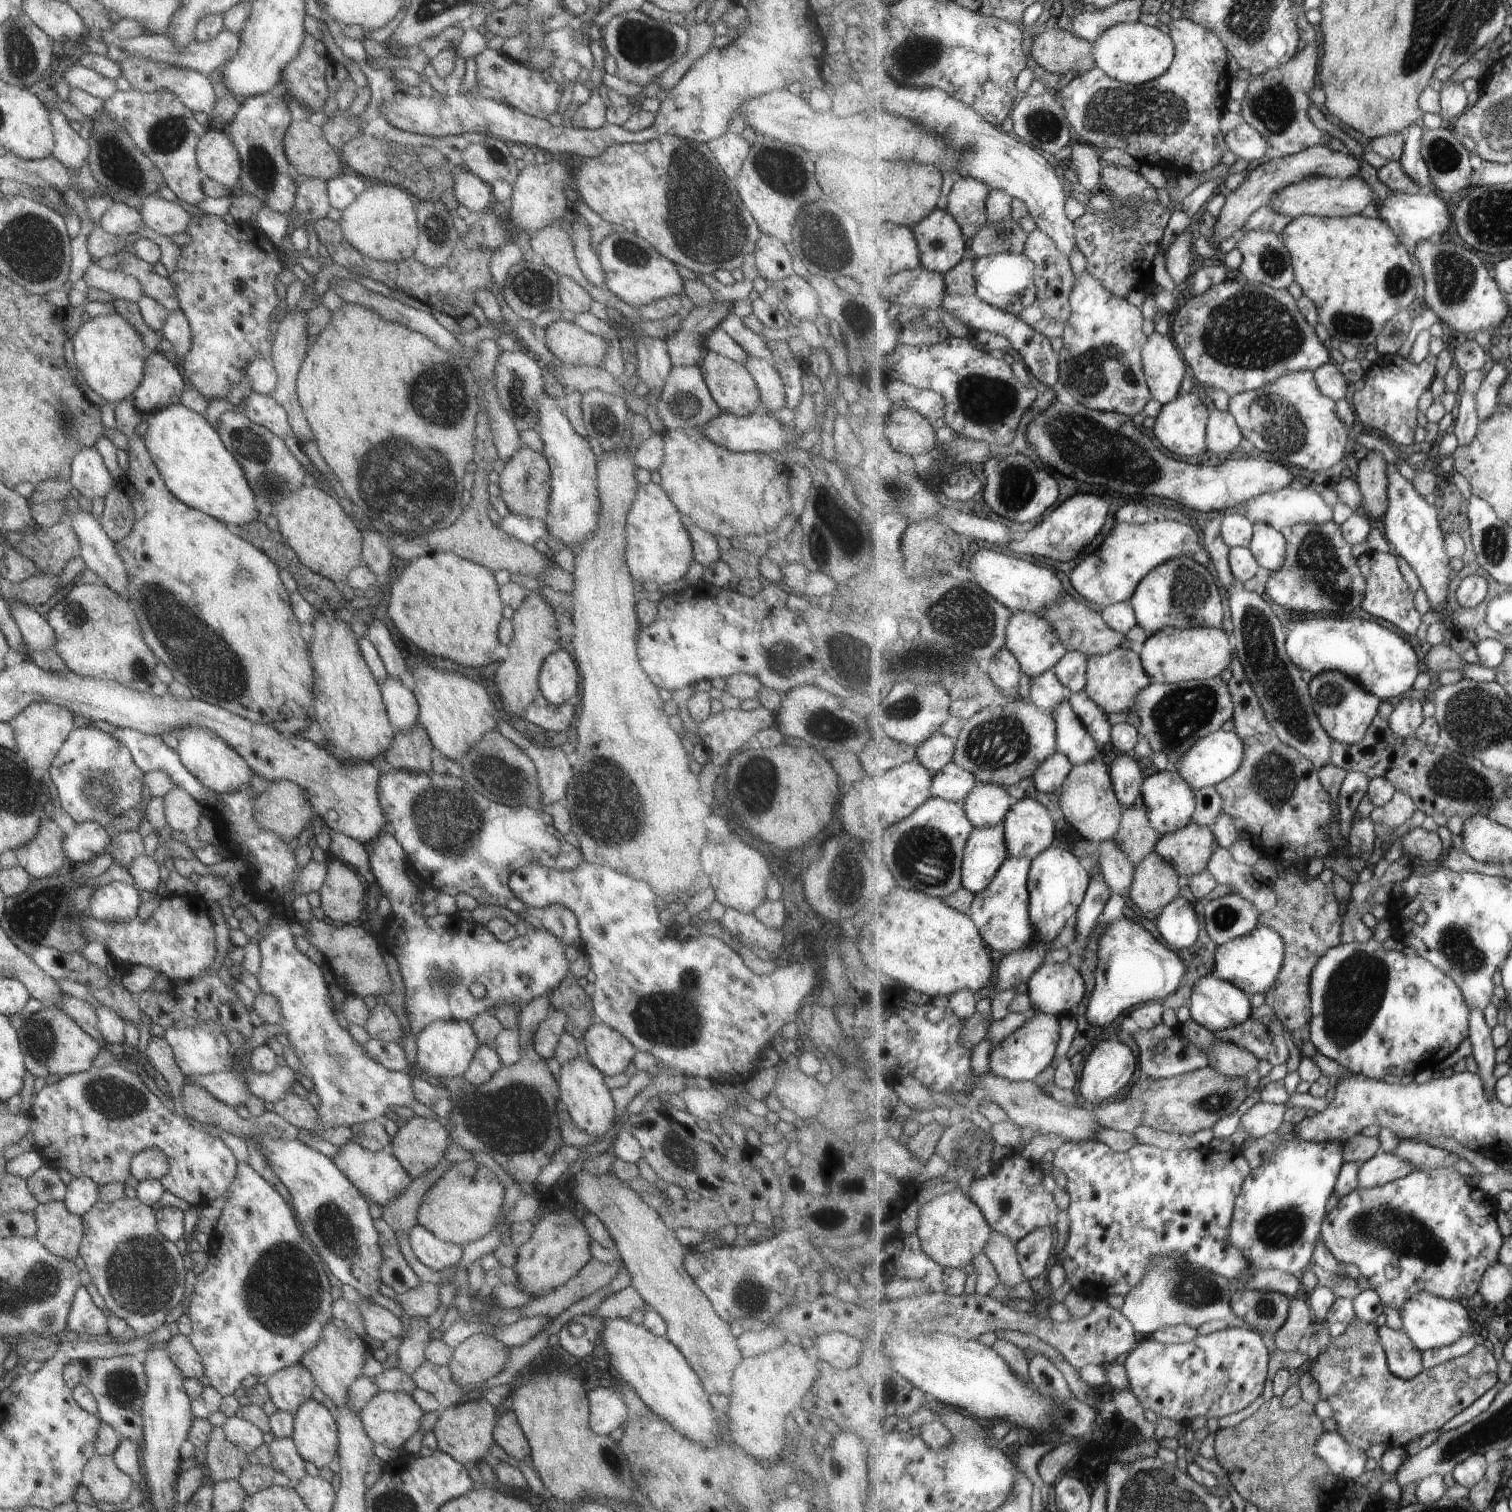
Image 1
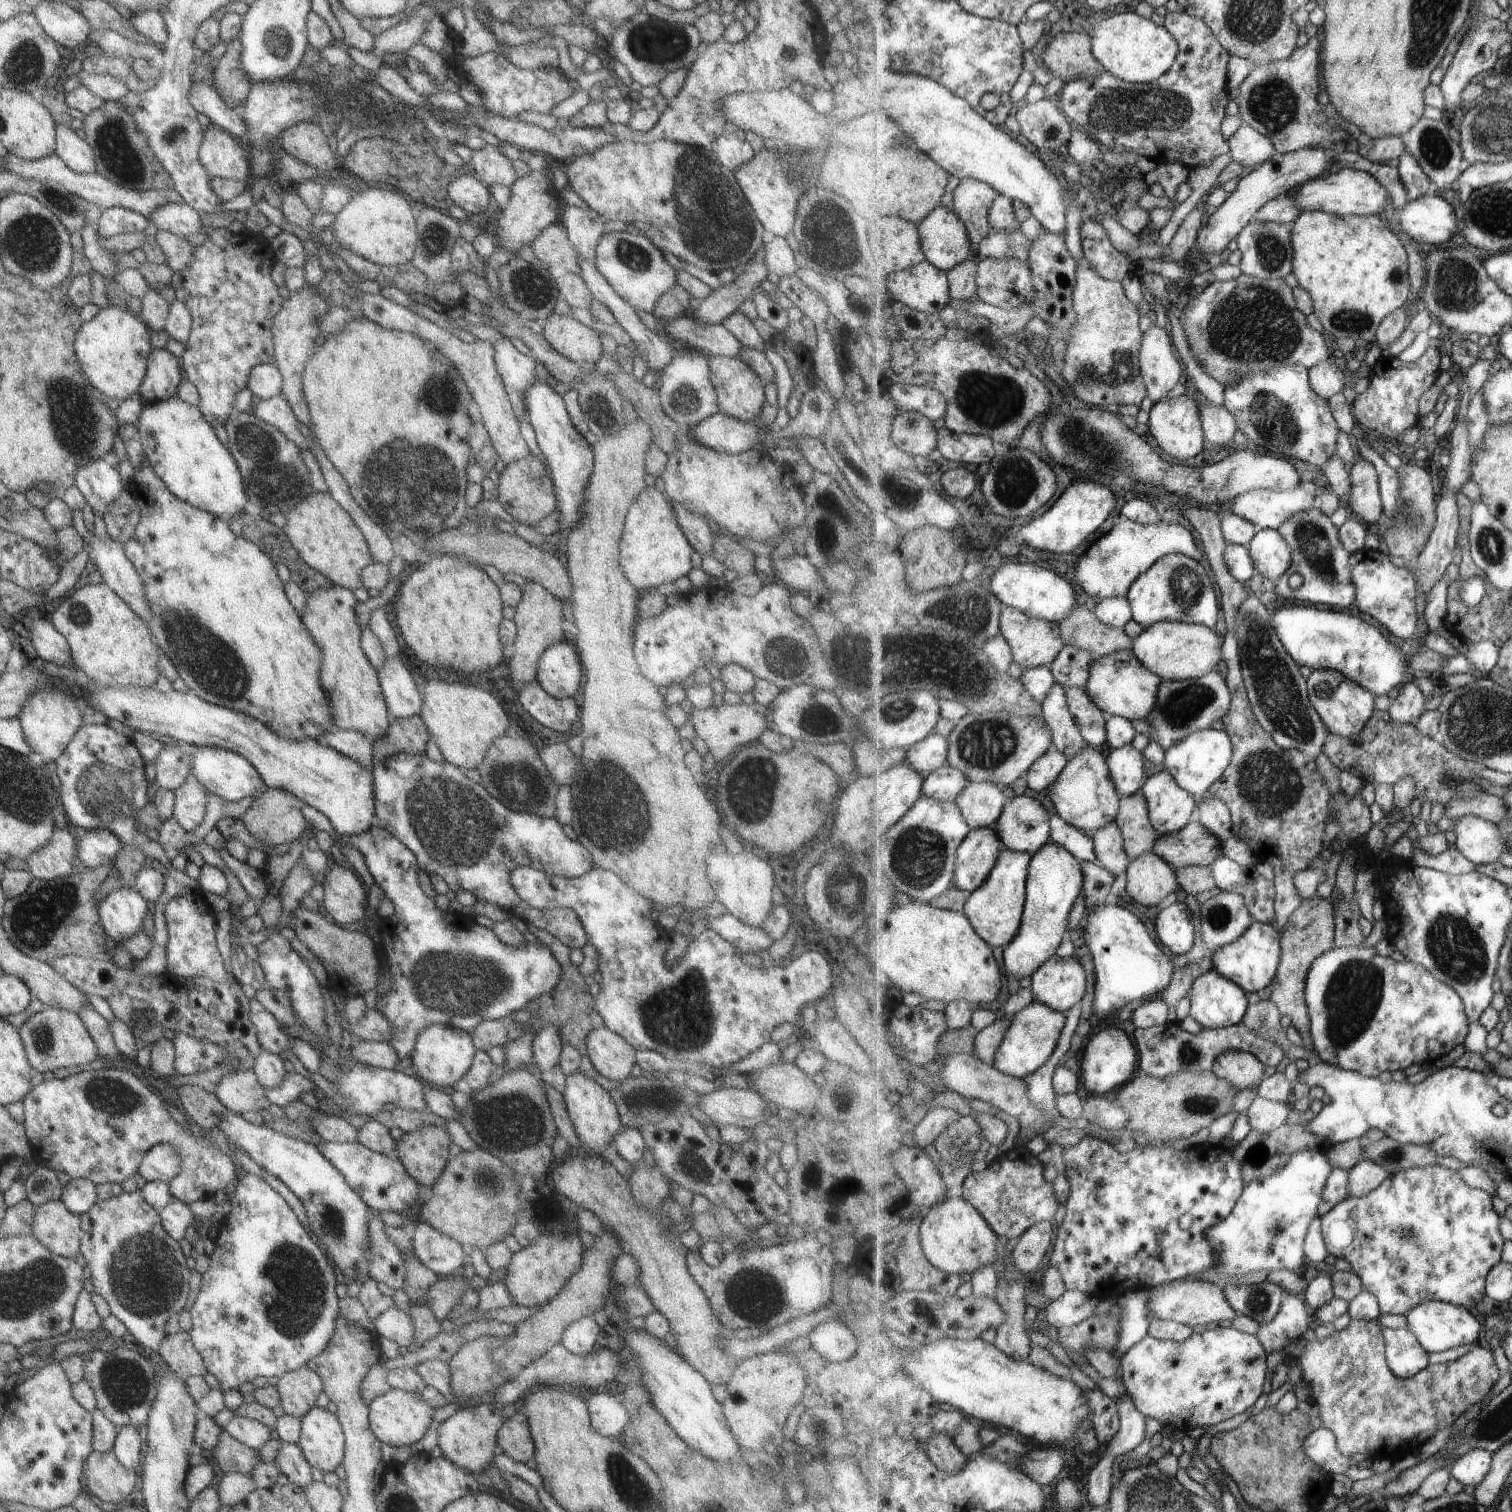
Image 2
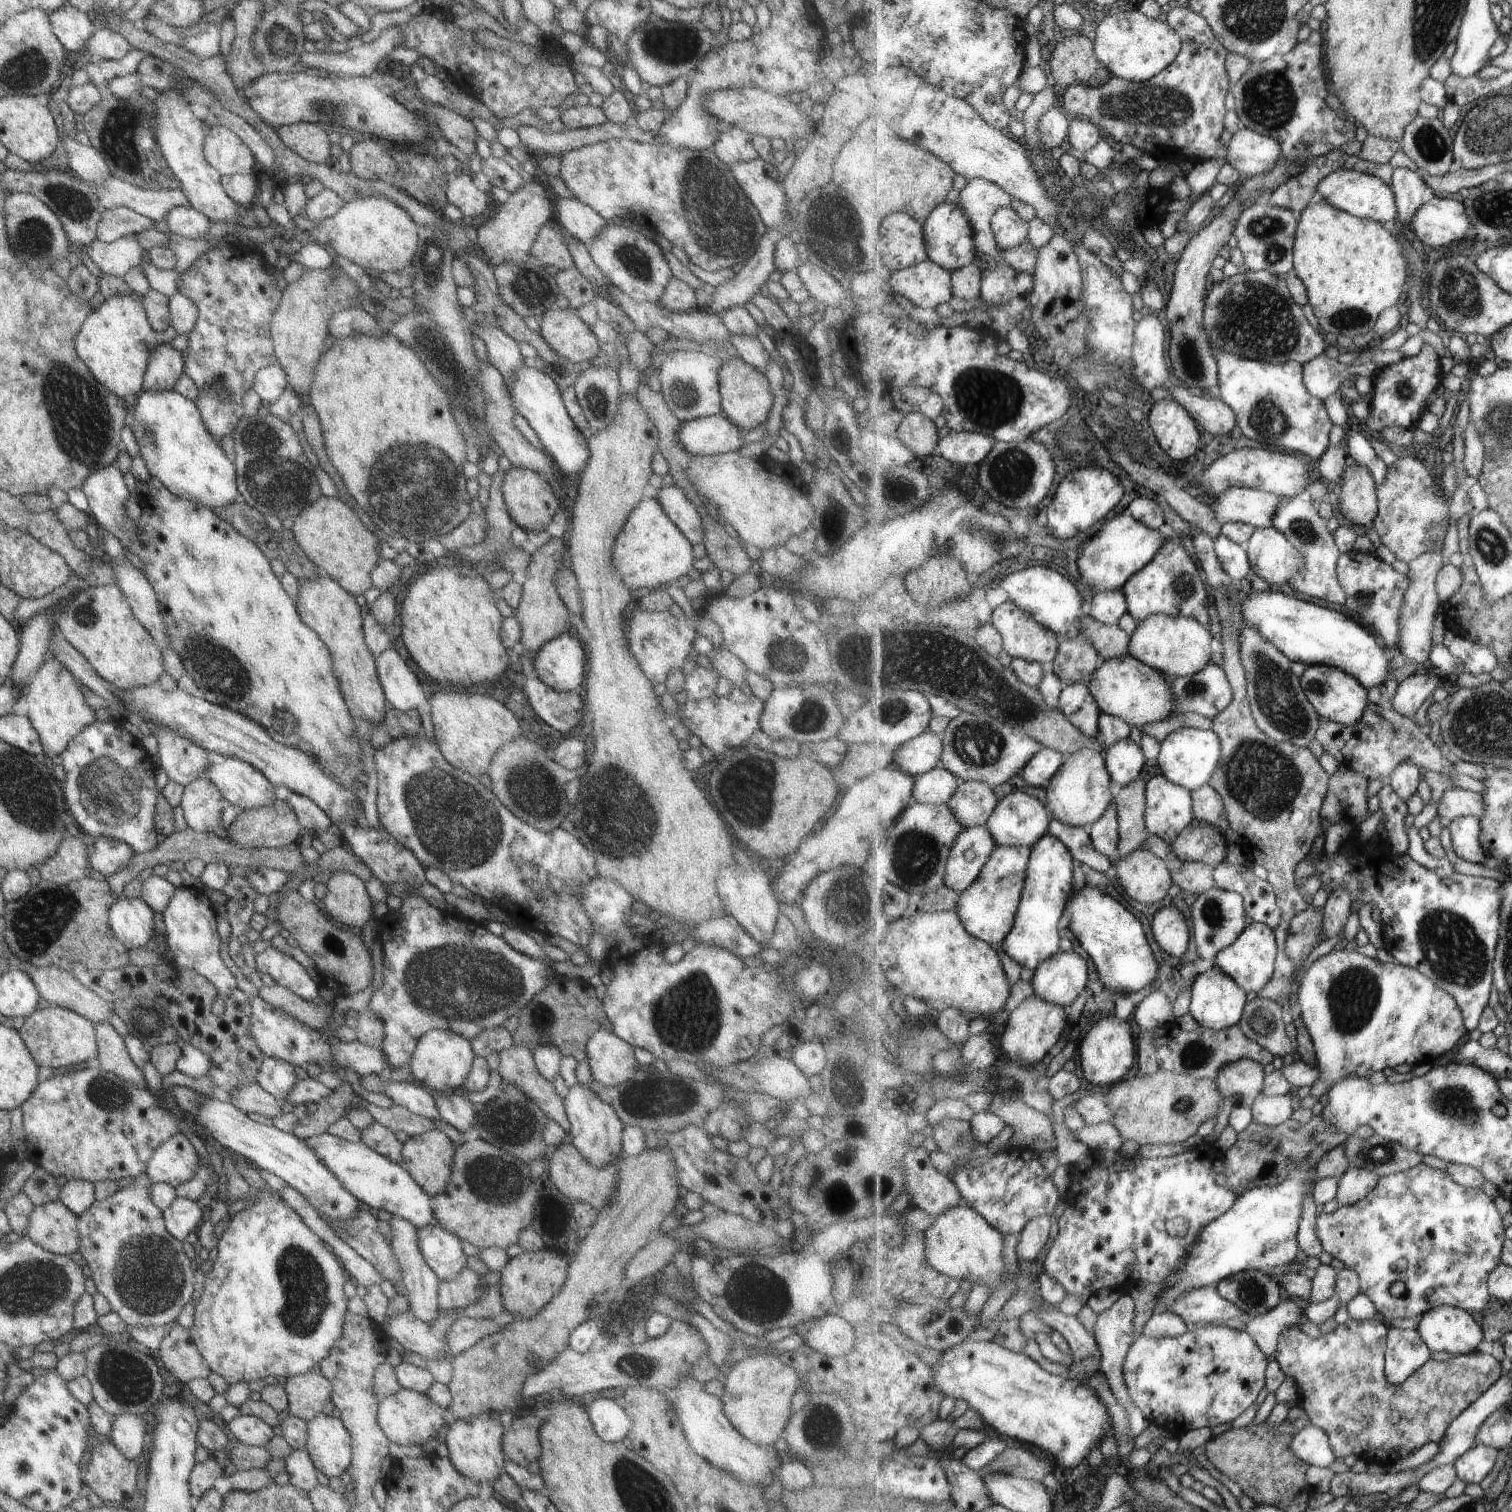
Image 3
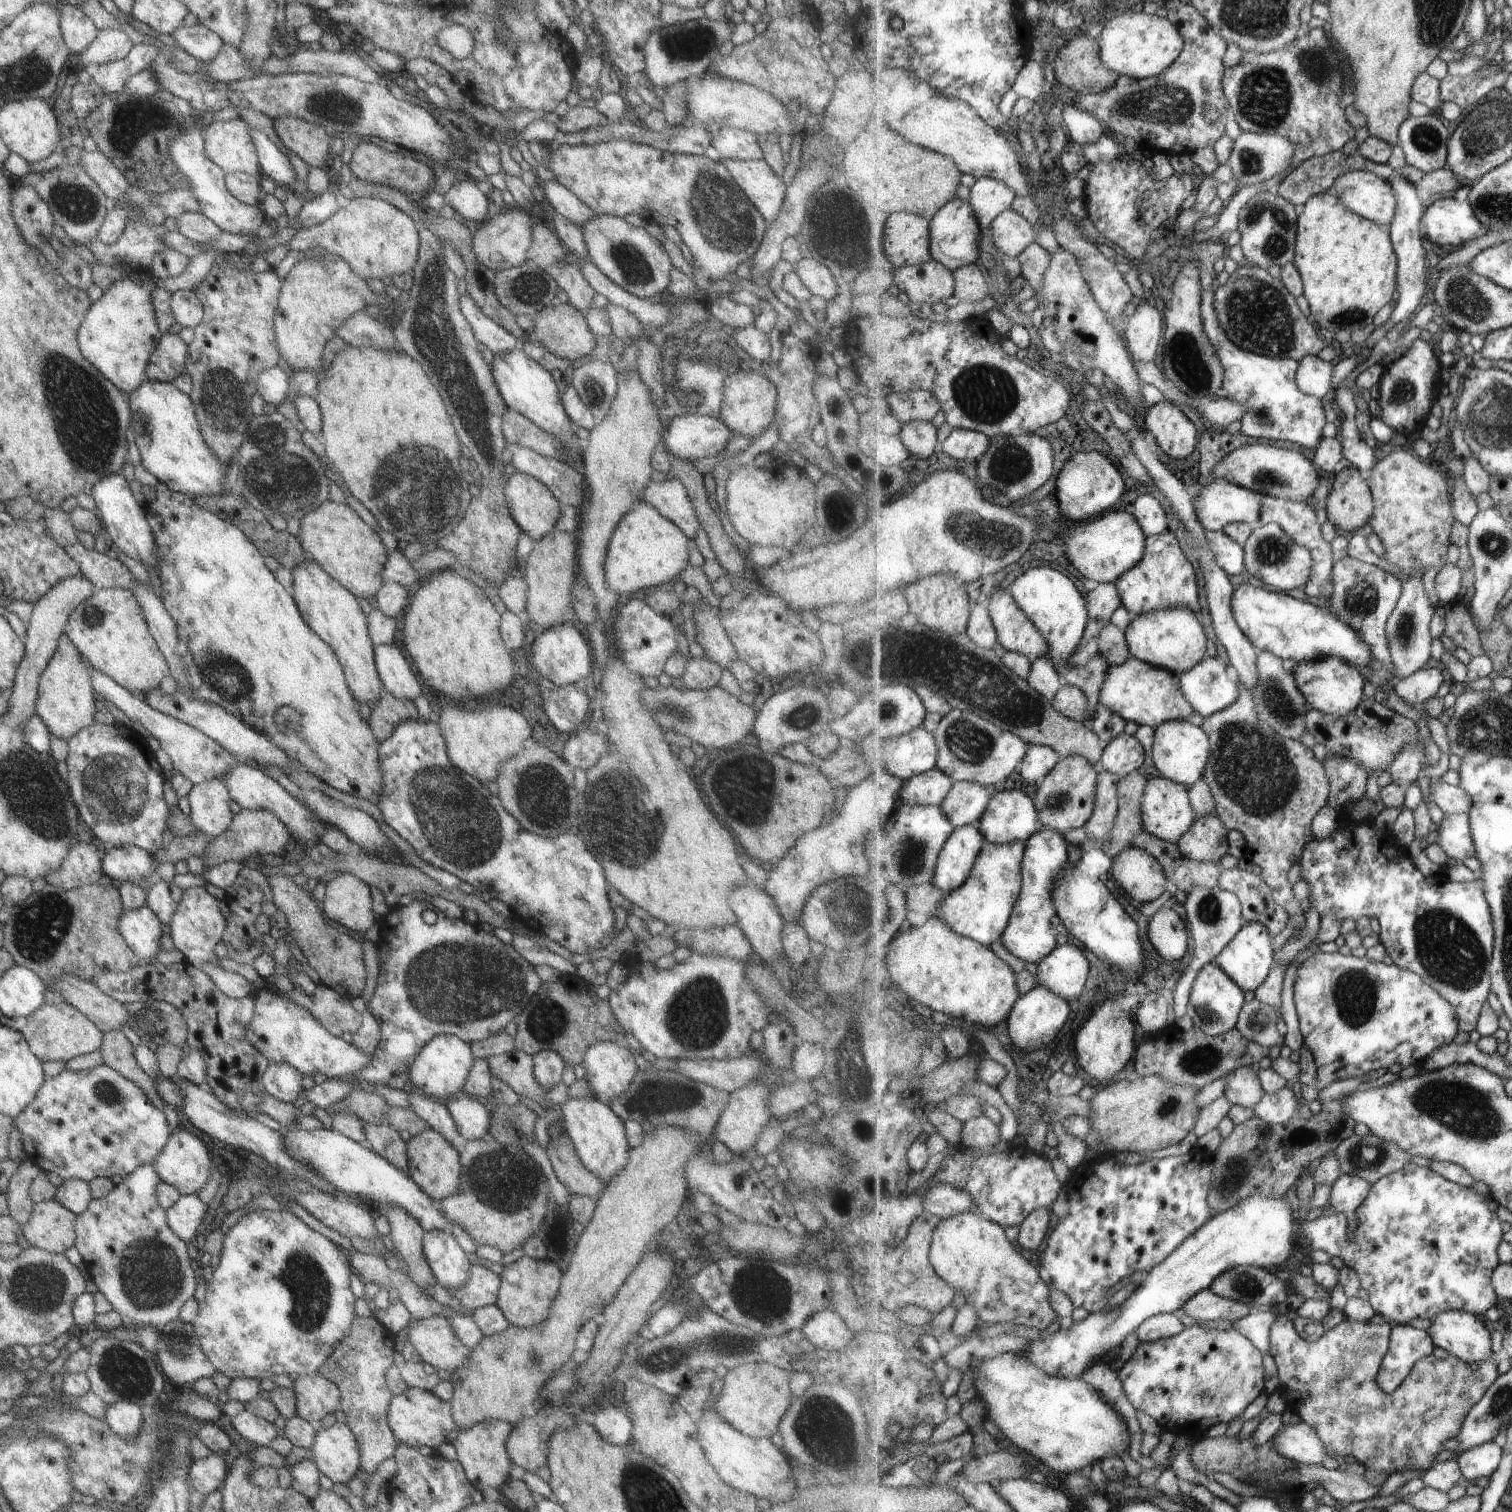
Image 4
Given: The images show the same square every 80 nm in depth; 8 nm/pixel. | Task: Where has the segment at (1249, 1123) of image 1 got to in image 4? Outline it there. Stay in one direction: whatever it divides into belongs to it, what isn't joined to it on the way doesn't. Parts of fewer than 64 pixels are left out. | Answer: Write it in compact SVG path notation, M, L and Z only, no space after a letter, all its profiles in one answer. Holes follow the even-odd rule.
M1285 1086L1283 1090L1277 1090L1273 1094L1265 1093L1254 1109L1257 1117L1274 1125L1291 1120L1296 1114L1296 1104L1299 1110L1299 1099L1295 1092L1289 1086Z

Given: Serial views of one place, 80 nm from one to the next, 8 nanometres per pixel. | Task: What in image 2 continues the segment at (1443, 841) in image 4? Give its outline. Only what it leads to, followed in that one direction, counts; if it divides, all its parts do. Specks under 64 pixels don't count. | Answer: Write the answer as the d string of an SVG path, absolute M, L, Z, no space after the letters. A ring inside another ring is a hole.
M1466 815L1454 824L1454 844L1466 858L1481 866L1498 862L1508 852L1507 838L1499 826L1489 820Z

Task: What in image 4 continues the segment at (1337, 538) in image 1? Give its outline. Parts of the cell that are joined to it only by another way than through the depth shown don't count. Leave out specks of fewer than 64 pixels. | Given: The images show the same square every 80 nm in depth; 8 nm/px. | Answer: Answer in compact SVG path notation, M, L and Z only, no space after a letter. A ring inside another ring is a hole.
M1269 495L1260 496L1261 516L1259 525L1269 523L1277 523L1283 530L1286 530L1301 546L1306 546L1314 558L1314 573L1308 584L1304 586L1304 592L1308 596L1320 597L1324 596L1326 600L1330 600L1334 591L1332 574L1334 569L1334 556L1332 544L1324 537L1322 526L1317 520L1315 509L1307 506L1304 501L1286 501Z

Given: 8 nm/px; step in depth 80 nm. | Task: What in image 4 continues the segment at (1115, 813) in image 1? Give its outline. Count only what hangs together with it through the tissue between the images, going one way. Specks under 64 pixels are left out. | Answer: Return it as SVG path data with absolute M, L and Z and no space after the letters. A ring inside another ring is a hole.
M1080 756L1061 759L1043 782L1037 785L1033 800L1040 821L1063 834L1083 829L1095 810L1097 779L1095 762Z

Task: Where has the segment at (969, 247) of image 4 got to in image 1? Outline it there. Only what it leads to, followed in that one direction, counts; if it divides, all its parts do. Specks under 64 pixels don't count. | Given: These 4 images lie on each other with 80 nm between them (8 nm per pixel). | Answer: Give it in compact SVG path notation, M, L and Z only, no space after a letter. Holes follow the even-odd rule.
M935 210L913 228L925 268L946 277L965 259L967 238L947 210Z

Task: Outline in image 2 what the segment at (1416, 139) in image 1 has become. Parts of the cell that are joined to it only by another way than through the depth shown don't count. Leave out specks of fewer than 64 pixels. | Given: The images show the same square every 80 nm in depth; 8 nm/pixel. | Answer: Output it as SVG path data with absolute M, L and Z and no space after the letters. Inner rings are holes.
M1406 148L1405 154L1399 159L1398 168L1401 174L1401 182L1407 188L1408 202L1413 202L1413 200L1435 191L1434 183L1425 173L1423 166L1419 164L1419 160L1416 160L1415 156L1409 152L1409 148Z

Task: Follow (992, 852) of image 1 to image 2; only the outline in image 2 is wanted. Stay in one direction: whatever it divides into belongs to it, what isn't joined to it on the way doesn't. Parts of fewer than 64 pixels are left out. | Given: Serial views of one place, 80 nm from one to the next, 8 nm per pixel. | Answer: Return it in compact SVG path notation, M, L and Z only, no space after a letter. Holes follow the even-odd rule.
M994 827L972 830L961 842L956 855L957 888L973 893L981 884L985 884L985 878L989 878L1004 850L1004 843Z

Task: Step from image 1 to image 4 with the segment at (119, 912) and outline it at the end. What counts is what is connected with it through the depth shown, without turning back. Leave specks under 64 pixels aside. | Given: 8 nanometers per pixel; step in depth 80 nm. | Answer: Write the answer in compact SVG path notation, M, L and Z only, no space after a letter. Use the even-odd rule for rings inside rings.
M148 907L122 908L118 917L119 935L140 963L152 961L160 951L161 925Z

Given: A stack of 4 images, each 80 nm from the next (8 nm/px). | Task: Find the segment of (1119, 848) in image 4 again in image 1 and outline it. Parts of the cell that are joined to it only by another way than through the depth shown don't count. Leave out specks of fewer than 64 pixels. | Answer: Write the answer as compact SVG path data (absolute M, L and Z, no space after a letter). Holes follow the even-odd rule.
M1143 801L1124 810L1121 830L1115 842L1127 854L1131 864L1136 867L1145 862L1156 850L1161 838L1161 834L1149 822L1148 808Z

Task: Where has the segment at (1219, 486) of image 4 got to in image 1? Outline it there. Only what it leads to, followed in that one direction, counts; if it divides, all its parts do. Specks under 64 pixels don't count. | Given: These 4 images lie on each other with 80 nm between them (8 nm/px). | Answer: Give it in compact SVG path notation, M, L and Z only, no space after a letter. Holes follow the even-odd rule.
M1286 487L1282 490L1259 496L1259 498L1255 498L1247 504L1245 514L1253 522L1265 522L1269 526L1275 526L1277 530L1299 524L1307 524L1307 522L1321 524L1333 522L1333 510L1325 504L1325 500L1319 494L1319 489L1309 487L1301 488L1301 490Z

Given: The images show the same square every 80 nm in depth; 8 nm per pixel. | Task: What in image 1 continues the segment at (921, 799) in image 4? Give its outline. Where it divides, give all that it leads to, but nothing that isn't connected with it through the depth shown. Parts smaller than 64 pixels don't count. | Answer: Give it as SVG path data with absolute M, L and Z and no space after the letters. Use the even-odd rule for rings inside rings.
M951 762L944 770L936 773L933 780L933 794L944 800L963 804L979 784L983 782L979 782L973 772Z

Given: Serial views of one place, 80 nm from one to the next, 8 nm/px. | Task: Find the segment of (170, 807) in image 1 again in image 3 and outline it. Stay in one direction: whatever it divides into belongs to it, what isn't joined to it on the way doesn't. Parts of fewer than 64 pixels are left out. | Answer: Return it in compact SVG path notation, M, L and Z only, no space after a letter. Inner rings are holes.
M202 775L183 786L178 806L187 828L223 838L226 835L221 826L224 804L219 790Z

